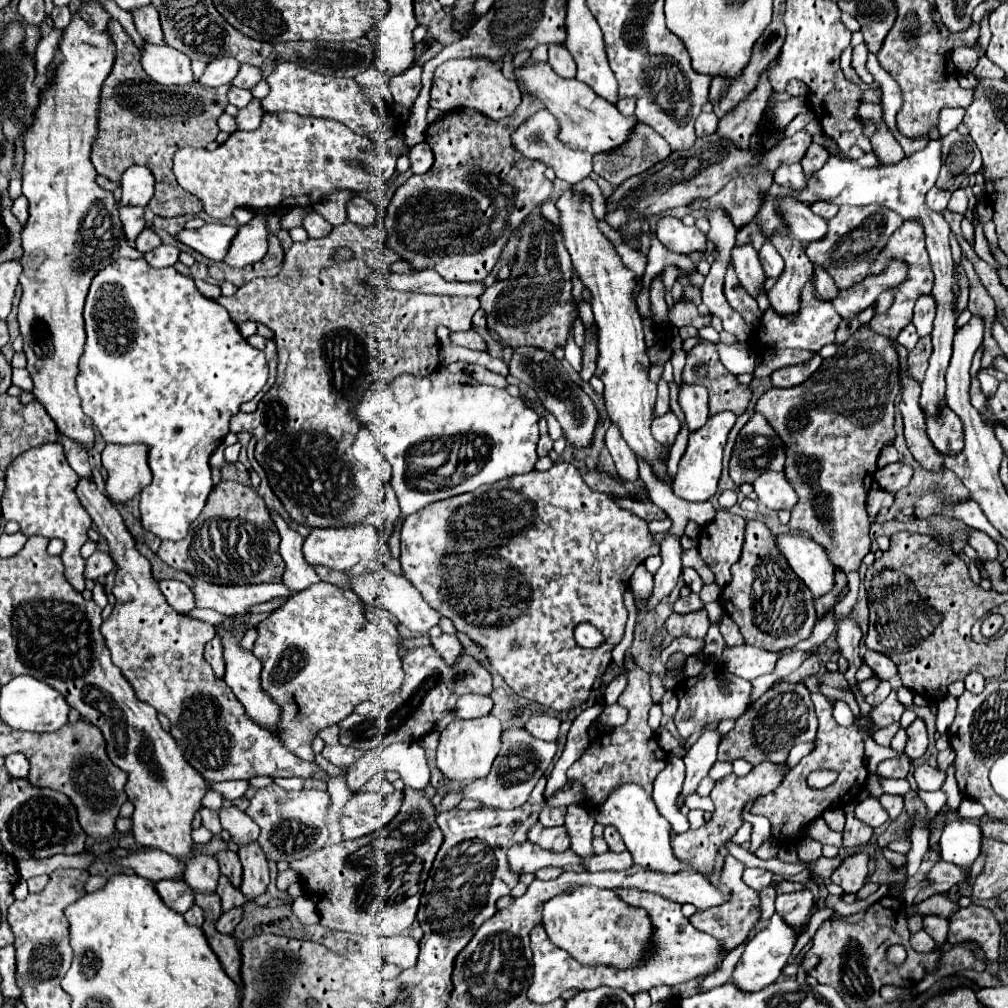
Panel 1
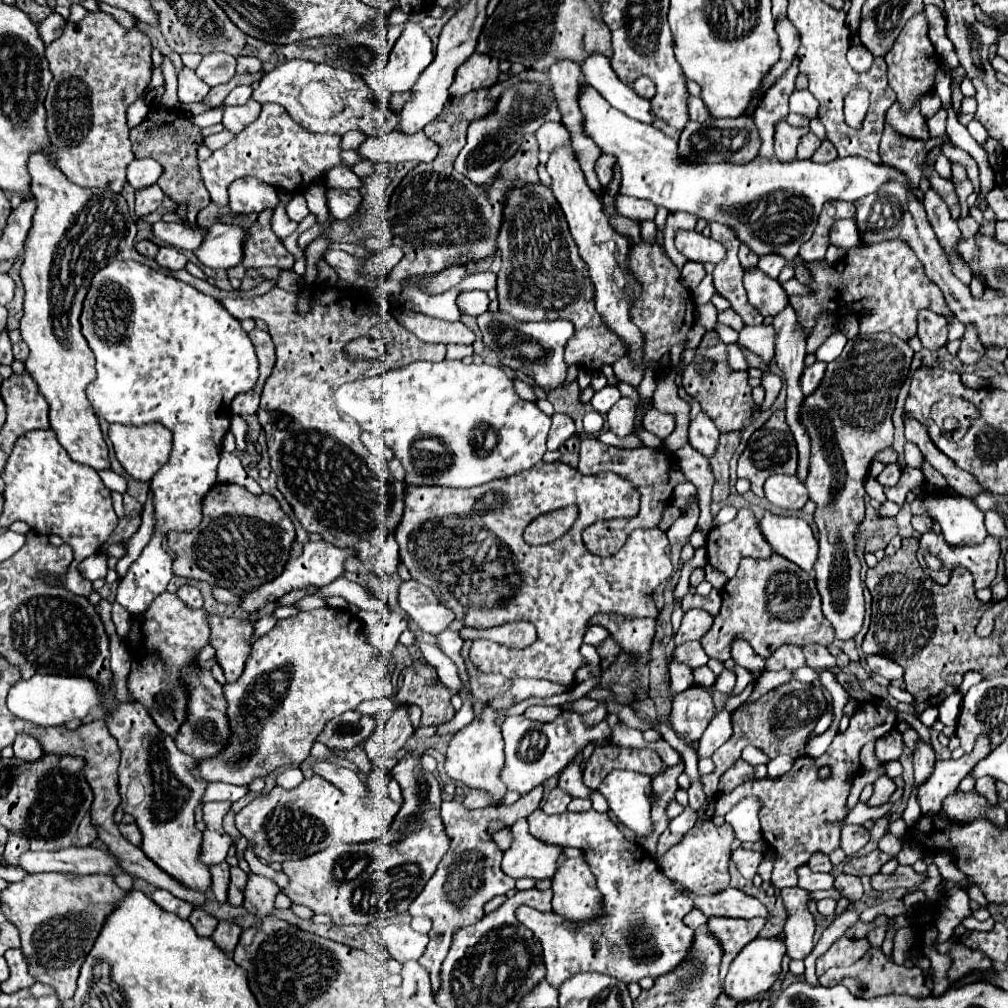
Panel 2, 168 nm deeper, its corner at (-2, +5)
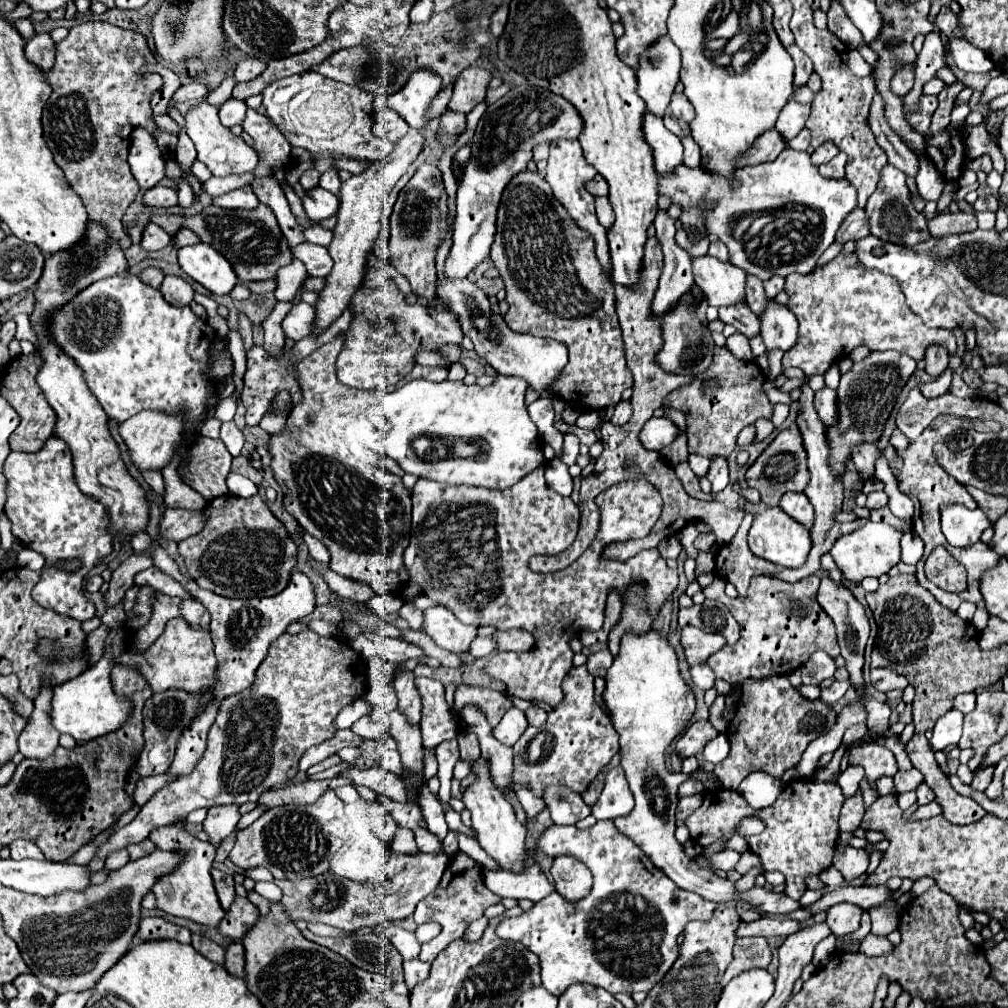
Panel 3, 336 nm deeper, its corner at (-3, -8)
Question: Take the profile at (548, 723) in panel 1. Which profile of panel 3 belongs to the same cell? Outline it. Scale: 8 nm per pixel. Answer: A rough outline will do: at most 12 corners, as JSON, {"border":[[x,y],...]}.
{"border":[[527,709],[529,725],[541,727],[547,721],[545,709]]}

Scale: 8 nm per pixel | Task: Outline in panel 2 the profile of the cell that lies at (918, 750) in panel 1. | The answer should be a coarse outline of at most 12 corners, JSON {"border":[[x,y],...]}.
{"border":[[918,742],[914,752],[914,778],[918,786],[932,774],[934,750]]}

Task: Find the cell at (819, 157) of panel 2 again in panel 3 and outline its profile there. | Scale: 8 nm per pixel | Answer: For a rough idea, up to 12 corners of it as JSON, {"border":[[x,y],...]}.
{"border":[[839,153],[835,159],[819,167],[823,177],[845,175],[847,155]]}

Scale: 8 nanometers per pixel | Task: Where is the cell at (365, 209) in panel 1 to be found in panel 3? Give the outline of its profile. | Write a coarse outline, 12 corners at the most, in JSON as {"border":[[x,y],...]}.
{"border":[[323,187],[303,197],[305,213],[319,223],[339,213],[339,197]]}

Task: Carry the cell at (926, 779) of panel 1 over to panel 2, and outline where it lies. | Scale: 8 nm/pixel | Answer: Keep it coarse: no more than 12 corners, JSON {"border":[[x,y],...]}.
{"border":[[988,734],[960,760],[938,760],[918,788],[922,814],[938,814],[942,798],[992,752]]}

